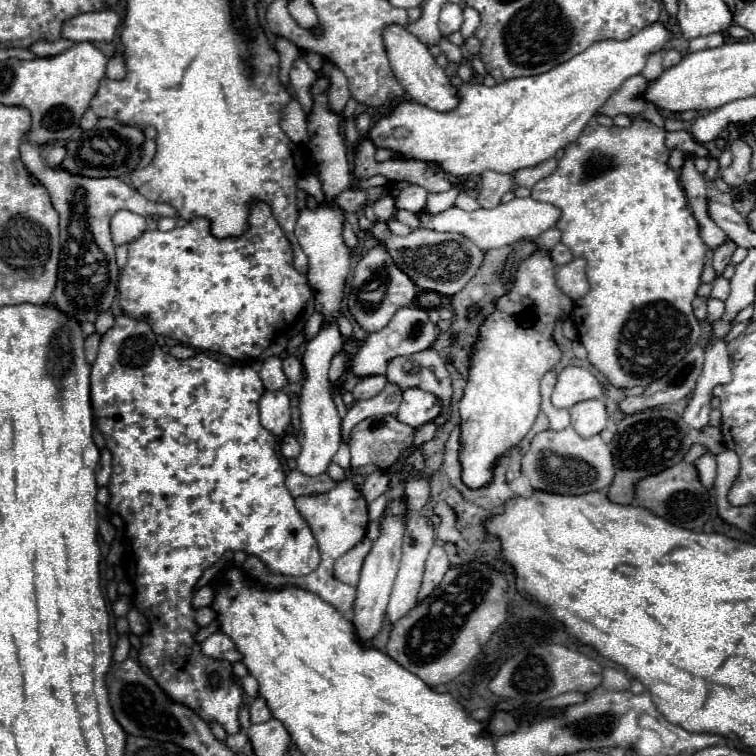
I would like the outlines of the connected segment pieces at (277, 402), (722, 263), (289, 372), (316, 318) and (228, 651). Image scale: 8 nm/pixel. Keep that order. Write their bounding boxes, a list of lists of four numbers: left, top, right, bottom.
[[259,392,291,436],[713,242,737,278],[283,356,303,382],[305,312,323,340],[201,632,243,662]]

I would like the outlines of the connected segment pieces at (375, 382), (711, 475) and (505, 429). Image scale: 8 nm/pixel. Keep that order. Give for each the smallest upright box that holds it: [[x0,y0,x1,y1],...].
[[353,376,387,400],[695,452,717,488],[459,250,573,488]]

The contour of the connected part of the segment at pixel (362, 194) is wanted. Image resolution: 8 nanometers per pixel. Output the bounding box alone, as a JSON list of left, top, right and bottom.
[335,188,387,212]

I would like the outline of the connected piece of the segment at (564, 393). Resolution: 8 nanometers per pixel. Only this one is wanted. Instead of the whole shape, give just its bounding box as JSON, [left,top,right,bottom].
[553,366,603,408]

